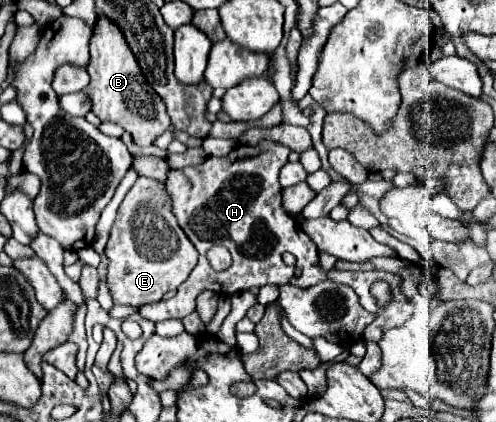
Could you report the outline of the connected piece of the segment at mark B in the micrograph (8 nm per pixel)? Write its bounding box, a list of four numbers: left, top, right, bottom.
[84,16,170,146]

